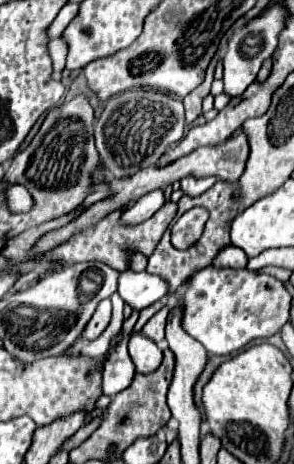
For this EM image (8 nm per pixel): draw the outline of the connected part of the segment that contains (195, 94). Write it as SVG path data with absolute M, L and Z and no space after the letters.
M218 50L207 67L203 82L184 98L185 122L187 124L192 123L202 114L202 101L210 93L215 67L222 56L223 52Z

